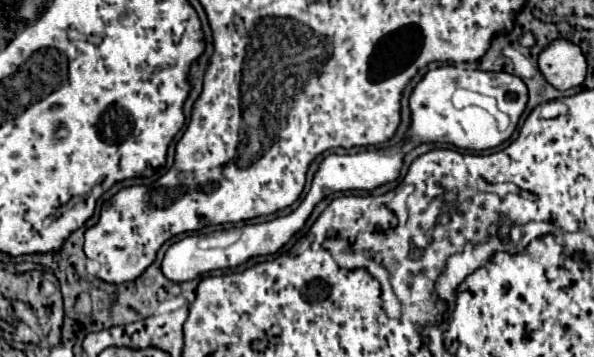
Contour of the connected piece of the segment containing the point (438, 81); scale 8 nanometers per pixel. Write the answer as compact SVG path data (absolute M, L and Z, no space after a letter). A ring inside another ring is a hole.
M462 65L438 67L438 69L428 71L410 95L412 127L408 131L406 143L412 143L412 145L450 143L450 145L456 145L460 149L470 149L470 151L494 149L514 133L514 129L520 121L520 115L526 109L526 103L528 103L526 83L516 75L466 69ZM456 89L468 89L468 91L476 91L476 93L494 97L496 107L498 107L498 119L480 105L468 105L462 109L454 107L452 97L454 97Z

